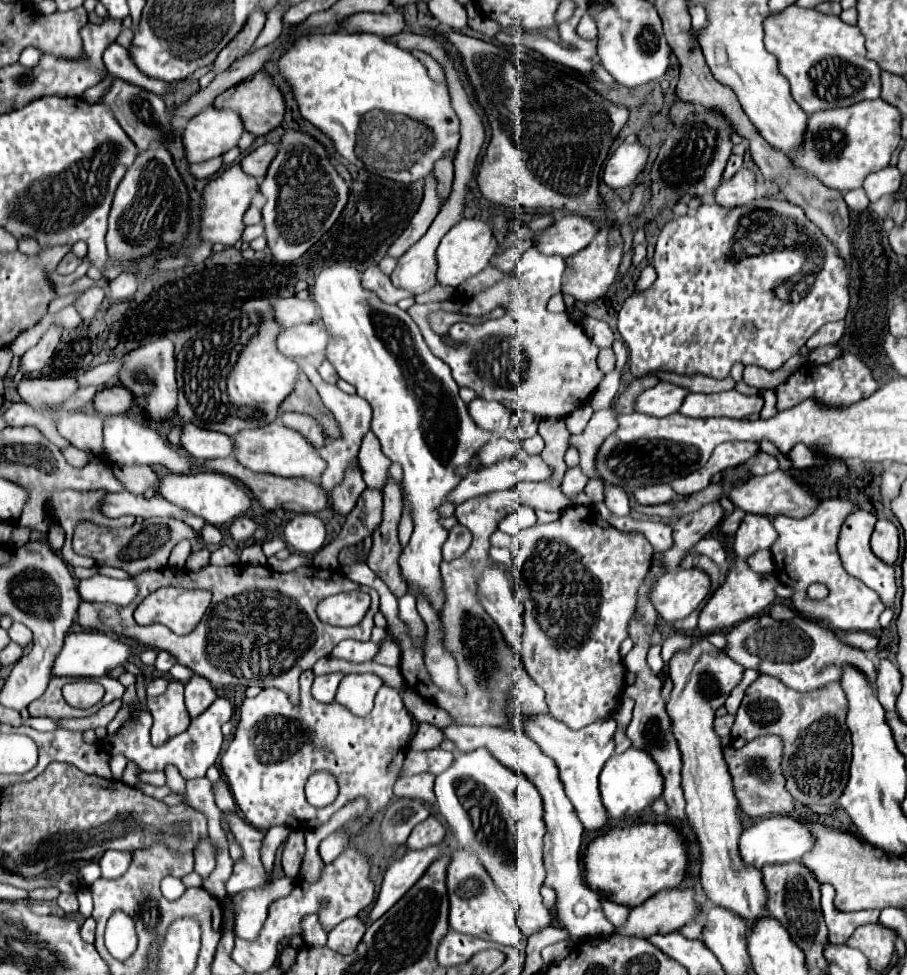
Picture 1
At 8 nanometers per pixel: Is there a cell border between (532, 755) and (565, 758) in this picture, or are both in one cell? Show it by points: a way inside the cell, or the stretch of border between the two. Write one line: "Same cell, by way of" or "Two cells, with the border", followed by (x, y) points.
Two cells, with the border (515, 729), (522, 733), (522, 735), (532, 739), (532, 741), (535, 741), (542, 748), (542, 751), (556, 762), (560, 781), (563, 783), (568, 798)

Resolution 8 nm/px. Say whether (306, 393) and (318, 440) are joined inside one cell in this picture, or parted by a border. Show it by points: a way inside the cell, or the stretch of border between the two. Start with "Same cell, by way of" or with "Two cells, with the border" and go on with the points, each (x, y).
Two cells, with the border (281, 412), (296, 412), (314, 416), (318, 420), (318, 423), (321, 423), (321, 426), (324, 428), (325, 434), (327, 435), (328, 439)

